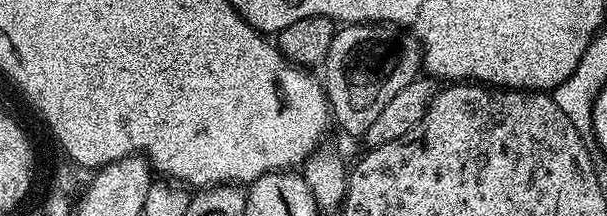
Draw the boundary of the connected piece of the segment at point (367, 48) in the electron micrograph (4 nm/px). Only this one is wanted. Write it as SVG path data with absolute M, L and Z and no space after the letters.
M366 23L363 25L345 25L338 28L333 34L331 51L327 55L323 66L323 88L325 95L329 99L329 108L334 122L341 124L341 129L345 133L357 133L364 135L367 127L375 123L377 116L403 91L403 87L411 84L422 72L423 62L419 52L419 42L416 37L406 36L405 49L397 41L389 38L390 30L381 23Z

